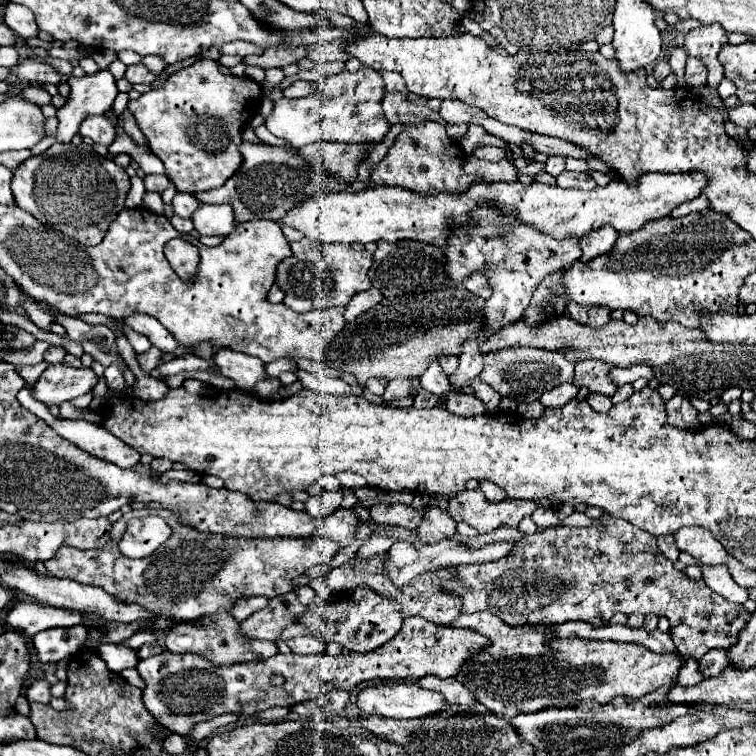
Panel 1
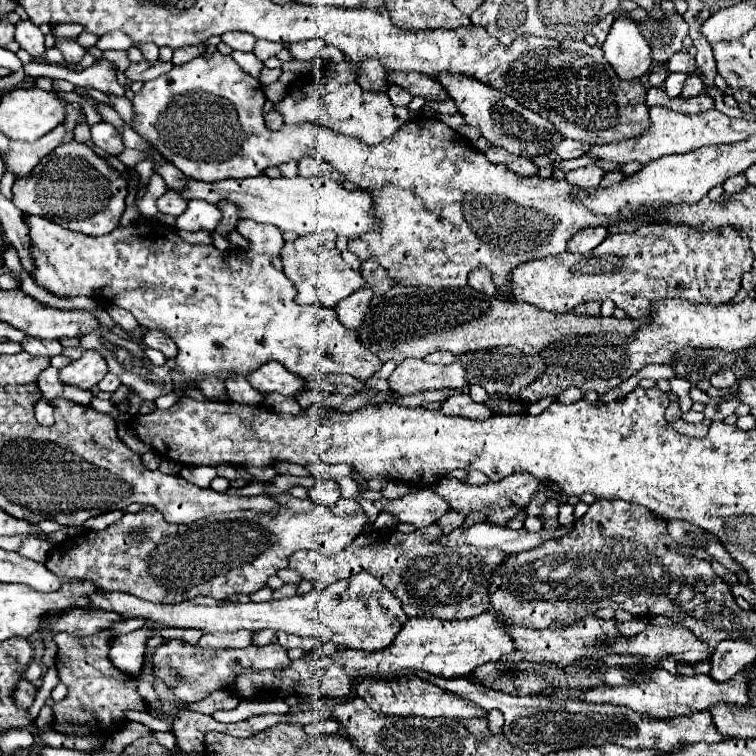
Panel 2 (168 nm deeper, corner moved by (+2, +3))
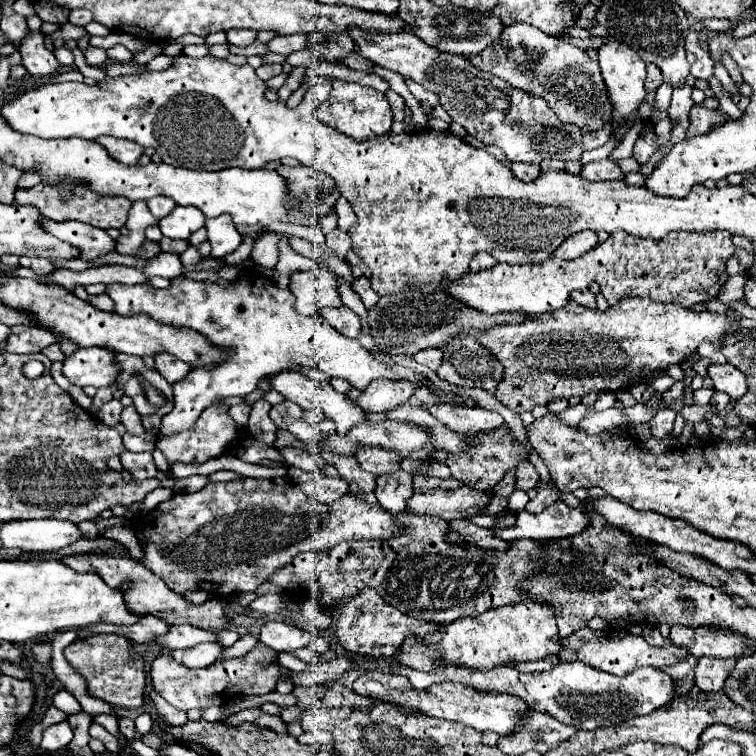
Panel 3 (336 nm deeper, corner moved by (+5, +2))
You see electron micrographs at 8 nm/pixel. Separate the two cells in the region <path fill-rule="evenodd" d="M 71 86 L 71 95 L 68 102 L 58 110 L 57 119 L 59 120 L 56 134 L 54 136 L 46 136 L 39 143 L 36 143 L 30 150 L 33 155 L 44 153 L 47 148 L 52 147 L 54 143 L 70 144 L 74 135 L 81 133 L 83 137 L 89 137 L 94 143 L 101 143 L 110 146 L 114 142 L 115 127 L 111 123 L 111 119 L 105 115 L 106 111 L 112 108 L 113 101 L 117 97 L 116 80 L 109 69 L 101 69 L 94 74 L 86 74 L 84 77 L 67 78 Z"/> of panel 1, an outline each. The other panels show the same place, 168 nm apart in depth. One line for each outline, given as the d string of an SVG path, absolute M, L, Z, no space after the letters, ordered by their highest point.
M101 69L94 74L86 74L84 77L70 77L67 78L71 86L71 95L68 102L65 103L58 110L57 119L59 120L56 134L54 136L46 136L39 143L36 143L30 150L33 155L44 153L47 148L52 147L54 143L70 144L74 135L78 134L78 127L81 126L82 119L86 115L105 114L106 111L112 108L113 101L117 97L116 80L109 69Z
M89 114L82 119L78 133L81 133L83 137L89 137L94 143L110 146L116 138L115 129L111 119L105 114Z

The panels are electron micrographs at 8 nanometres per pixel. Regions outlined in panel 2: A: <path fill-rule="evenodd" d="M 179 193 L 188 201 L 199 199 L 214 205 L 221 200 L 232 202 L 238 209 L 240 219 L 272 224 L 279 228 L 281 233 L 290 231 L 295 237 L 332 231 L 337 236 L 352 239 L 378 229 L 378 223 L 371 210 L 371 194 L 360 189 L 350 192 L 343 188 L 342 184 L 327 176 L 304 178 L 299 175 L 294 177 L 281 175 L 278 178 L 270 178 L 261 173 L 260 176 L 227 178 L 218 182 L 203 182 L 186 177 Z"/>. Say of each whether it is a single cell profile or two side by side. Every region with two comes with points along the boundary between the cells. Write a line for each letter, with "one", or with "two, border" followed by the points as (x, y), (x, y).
A: one

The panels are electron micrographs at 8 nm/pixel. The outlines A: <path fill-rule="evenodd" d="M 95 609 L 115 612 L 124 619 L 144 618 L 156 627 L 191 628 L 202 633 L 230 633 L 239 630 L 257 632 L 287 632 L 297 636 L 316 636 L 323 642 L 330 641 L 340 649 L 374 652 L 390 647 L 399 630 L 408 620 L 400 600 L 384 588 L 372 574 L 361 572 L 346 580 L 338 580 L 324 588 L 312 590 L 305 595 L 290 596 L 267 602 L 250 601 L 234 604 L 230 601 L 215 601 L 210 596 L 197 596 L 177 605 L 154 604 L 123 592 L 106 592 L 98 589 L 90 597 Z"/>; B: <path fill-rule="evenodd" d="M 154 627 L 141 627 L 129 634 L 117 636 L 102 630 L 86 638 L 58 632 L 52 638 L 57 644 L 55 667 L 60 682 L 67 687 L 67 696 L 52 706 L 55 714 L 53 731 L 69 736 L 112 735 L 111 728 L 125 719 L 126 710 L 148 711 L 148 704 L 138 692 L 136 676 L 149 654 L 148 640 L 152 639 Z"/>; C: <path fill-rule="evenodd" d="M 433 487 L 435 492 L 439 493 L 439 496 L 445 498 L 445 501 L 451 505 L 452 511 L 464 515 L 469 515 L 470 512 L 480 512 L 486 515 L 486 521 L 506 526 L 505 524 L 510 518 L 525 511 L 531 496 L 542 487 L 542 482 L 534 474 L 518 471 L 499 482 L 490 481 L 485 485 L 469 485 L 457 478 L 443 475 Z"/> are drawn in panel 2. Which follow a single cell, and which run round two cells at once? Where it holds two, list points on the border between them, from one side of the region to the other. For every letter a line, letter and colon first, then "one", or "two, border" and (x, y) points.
A: one
B: two, border (114, 637), (110, 642), (108, 651), (110, 661), (119, 670), (135, 676)
C: one

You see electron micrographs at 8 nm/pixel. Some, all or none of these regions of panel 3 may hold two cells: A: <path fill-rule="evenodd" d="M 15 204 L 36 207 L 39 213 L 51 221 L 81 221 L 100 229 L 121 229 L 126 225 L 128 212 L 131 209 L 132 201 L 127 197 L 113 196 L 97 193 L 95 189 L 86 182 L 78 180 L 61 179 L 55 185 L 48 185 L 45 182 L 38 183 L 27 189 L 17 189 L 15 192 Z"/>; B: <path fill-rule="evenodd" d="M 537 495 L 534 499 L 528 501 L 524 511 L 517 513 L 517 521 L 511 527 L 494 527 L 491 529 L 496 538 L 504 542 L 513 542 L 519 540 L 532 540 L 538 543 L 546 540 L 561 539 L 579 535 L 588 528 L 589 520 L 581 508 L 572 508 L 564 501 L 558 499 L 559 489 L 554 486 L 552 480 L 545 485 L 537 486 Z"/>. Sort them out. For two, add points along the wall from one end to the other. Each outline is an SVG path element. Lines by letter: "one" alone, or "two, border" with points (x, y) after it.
A: one
B: two, border (558, 499), (539, 512), (532, 513), (526, 510)

